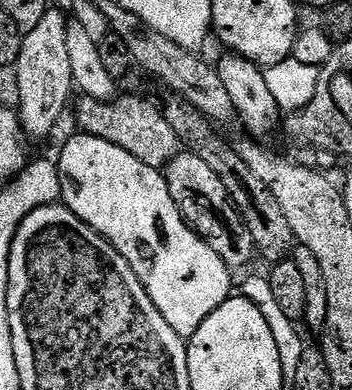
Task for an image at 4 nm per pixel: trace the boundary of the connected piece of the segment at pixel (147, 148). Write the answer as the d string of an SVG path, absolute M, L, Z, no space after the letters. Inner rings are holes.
M89 96L80 98L80 101L77 99L74 112L76 108L79 131L86 136L97 136L106 142L114 142L114 146L122 146L122 150L134 154L138 162L146 162L146 166L167 169L168 163L182 148L178 134L174 134L170 122L159 107L156 109L150 101L140 96L122 96L111 100L95 100Z

